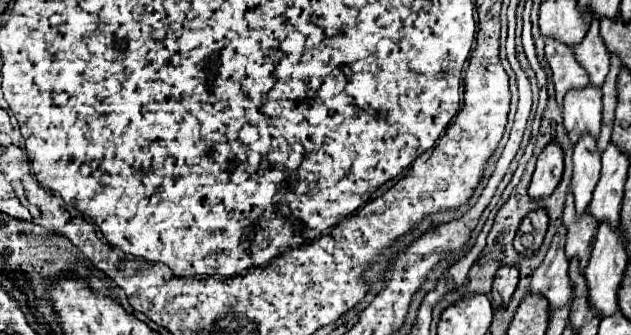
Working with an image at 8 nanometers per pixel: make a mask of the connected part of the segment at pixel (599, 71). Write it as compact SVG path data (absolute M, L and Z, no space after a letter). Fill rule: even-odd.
M592 22L582 44L578 44L574 48L574 56L588 70L590 84L602 86L604 78L608 74L608 68L610 68L610 52L606 50L606 44L602 42L598 22Z

